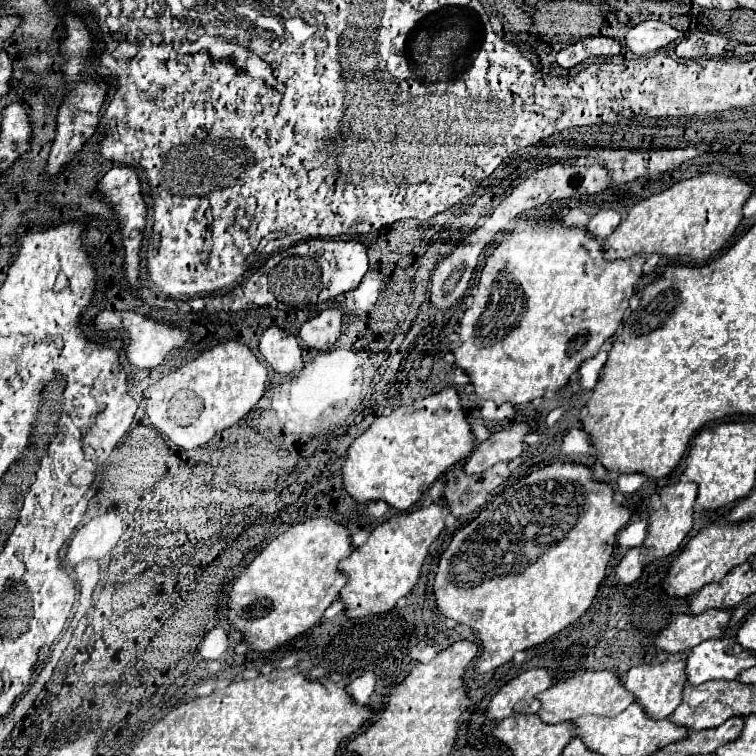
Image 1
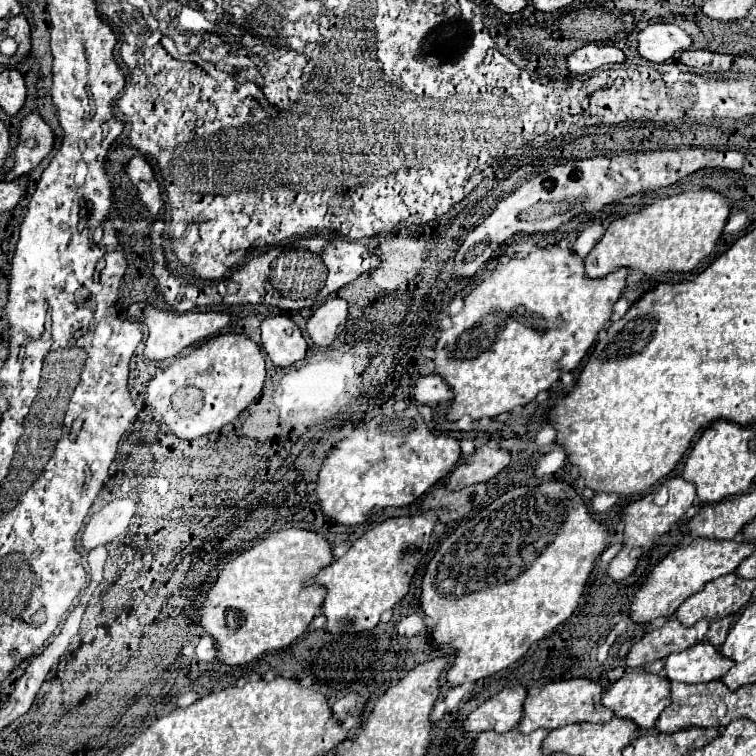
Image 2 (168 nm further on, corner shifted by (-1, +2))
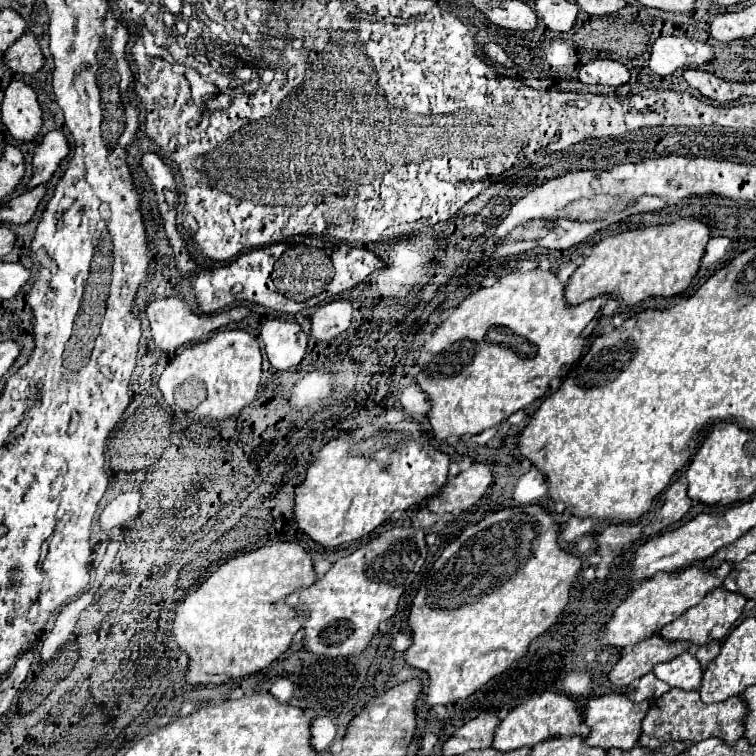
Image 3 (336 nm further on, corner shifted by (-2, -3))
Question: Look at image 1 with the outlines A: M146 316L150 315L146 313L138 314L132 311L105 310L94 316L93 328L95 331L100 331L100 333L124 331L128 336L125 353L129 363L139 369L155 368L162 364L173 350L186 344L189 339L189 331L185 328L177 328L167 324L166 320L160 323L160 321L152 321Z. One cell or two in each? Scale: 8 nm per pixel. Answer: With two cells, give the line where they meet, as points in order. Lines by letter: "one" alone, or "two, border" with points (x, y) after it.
A: one

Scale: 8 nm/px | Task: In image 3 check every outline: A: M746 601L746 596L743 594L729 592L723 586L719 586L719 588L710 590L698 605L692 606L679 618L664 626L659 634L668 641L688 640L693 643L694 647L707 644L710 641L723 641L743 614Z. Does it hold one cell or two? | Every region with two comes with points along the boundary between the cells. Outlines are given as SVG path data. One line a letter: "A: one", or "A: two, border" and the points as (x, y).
A: one

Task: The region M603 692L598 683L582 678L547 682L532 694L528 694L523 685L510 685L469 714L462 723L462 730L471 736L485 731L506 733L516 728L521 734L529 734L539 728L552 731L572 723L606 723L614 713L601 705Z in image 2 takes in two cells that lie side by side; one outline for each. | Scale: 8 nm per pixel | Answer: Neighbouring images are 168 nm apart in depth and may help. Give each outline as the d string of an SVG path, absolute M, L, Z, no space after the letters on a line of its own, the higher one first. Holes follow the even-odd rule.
M575 678L547 682L536 692L526 695L522 717L516 723L517 731L529 734L539 728L552 731L572 723L606 723L614 717L614 713L601 705L603 692L602 687L590 679Z
M523 685L507 686L469 714L462 730L473 736L485 731L506 733L516 729L527 694Z

